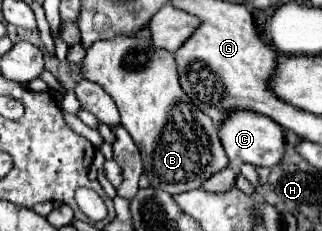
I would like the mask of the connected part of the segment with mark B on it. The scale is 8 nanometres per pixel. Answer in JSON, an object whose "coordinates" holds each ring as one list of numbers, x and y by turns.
{"coordinates":[[148,28,138,32,136,38,120,34,114,40,94,42,82,60,80,74,100,84,116,102,120,124,140,150,144,174,152,188,160,188,172,196,188,192,200,188,206,178,228,166,218,130,184,94,172,52,156,48]]}

